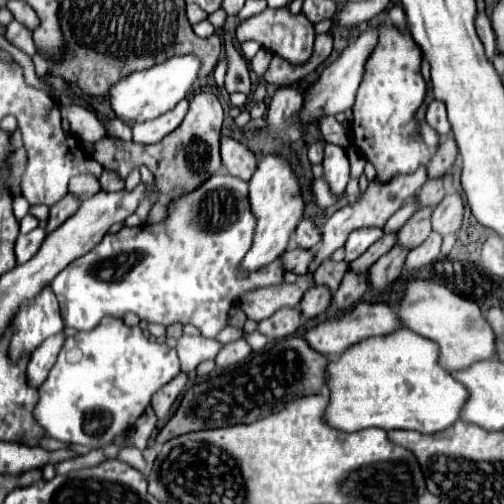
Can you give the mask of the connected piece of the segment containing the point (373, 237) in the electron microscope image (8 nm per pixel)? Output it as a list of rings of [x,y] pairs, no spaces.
[[[365,227],[365,229],[355,229],[347,243],[345,243],[345,261],[353,261],[357,259],[361,253],[365,253],[375,241],[379,241],[379,237],[383,237],[381,229],[375,227]]]

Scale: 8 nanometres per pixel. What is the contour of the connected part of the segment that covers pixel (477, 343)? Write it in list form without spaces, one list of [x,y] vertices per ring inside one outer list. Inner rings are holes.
[[[411,277],[406,282],[405,297],[399,305],[403,325],[441,347],[441,365],[449,371],[467,369],[477,361],[495,359],[495,333],[483,317],[477,303],[449,291],[445,283]]]

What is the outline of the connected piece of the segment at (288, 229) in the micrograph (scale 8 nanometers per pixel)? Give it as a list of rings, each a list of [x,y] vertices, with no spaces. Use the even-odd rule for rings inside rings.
[[[267,155],[259,161],[257,171],[249,181],[249,205],[257,221],[257,227],[253,233],[253,245],[243,257],[243,263],[239,263],[239,269],[243,273],[253,273],[265,267],[267,263],[275,261],[287,249],[291,235],[303,215],[303,199],[299,193],[299,181],[295,173],[291,171],[291,167],[281,157]]]

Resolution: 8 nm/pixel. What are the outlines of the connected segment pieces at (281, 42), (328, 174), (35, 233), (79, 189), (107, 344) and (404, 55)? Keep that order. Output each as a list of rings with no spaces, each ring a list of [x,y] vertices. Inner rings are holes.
[[[287,7],[281,9],[265,9],[259,15],[243,21],[237,29],[235,29],[237,39],[243,41],[259,41],[263,47],[269,47],[273,53],[281,55],[283,59],[287,59],[293,65],[303,65],[311,59],[313,55],[313,41],[315,41],[315,31],[313,31],[313,23],[303,15],[291,15]]]
[[[325,145],[325,159],[323,159],[323,181],[329,185],[335,197],[343,197],[347,181],[349,181],[349,161],[345,151],[339,145]]]
[[[41,227],[33,229],[33,231],[27,233],[27,235],[19,235],[17,241],[15,241],[15,257],[17,257],[17,265],[27,263],[27,261],[39,251],[43,239],[45,239],[45,231],[43,231]]]
[[[77,175],[69,181],[69,193],[75,195],[79,201],[87,201],[99,191],[101,191],[99,181],[91,175]]]
[[[107,319],[93,331],[65,339],[57,363],[53,365],[47,381],[39,387],[39,401],[33,409],[33,417],[51,439],[89,445],[93,449],[107,447],[113,445],[119,435],[129,431],[131,425],[145,413],[153,393],[179,373],[181,369],[175,349],[165,343],[151,343],[139,327],[127,327],[121,319]]]
[[[383,25],[379,29],[379,45],[365,65],[351,121],[353,143],[363,157],[373,163],[381,183],[391,181],[395,175],[415,173],[415,169],[427,167],[433,157],[421,139],[421,123],[415,119],[415,113],[425,99],[425,81],[419,65],[421,49],[417,43],[399,29]]]

